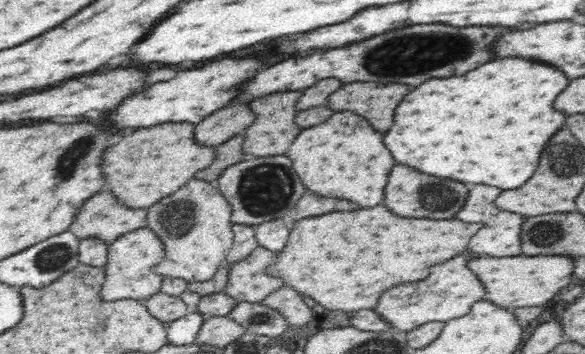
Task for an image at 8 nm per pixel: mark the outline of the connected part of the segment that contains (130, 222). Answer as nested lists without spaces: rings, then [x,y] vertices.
[[[111,191],[93,195],[69,227],[81,239],[100,237],[108,244],[136,229],[148,227],[148,208],[125,207]]]

